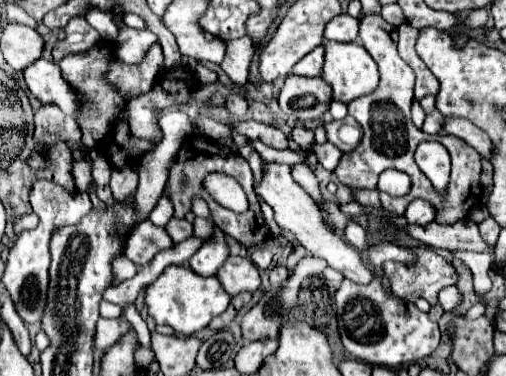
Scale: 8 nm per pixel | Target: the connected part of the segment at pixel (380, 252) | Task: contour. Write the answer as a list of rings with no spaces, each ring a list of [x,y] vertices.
[[[379,243],[379,245],[371,245],[369,249],[369,259],[375,267],[381,269],[383,261],[401,261],[401,263],[413,263],[415,255],[411,249],[405,247],[397,247],[393,243]]]

